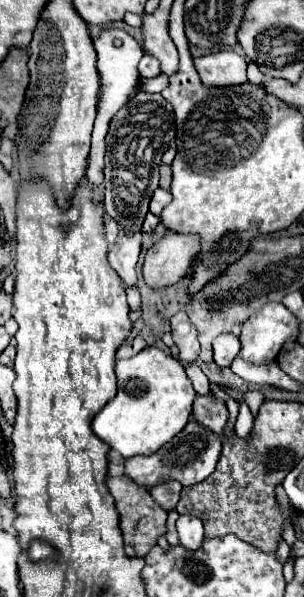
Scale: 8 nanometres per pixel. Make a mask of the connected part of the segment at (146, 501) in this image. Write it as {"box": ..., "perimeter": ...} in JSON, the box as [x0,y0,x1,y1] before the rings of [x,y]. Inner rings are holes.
{"box":[107,477,167,557],"perimeter":[[[107,477],[107,487],[115,499],[115,507],[121,517],[121,533],[125,541],[125,553],[129,557],[145,557],[151,547],[157,543],[157,537],[165,533],[165,521],[167,521],[167,511],[161,509],[153,497],[149,495],[147,487],[139,487],[135,481],[129,477]]]}

